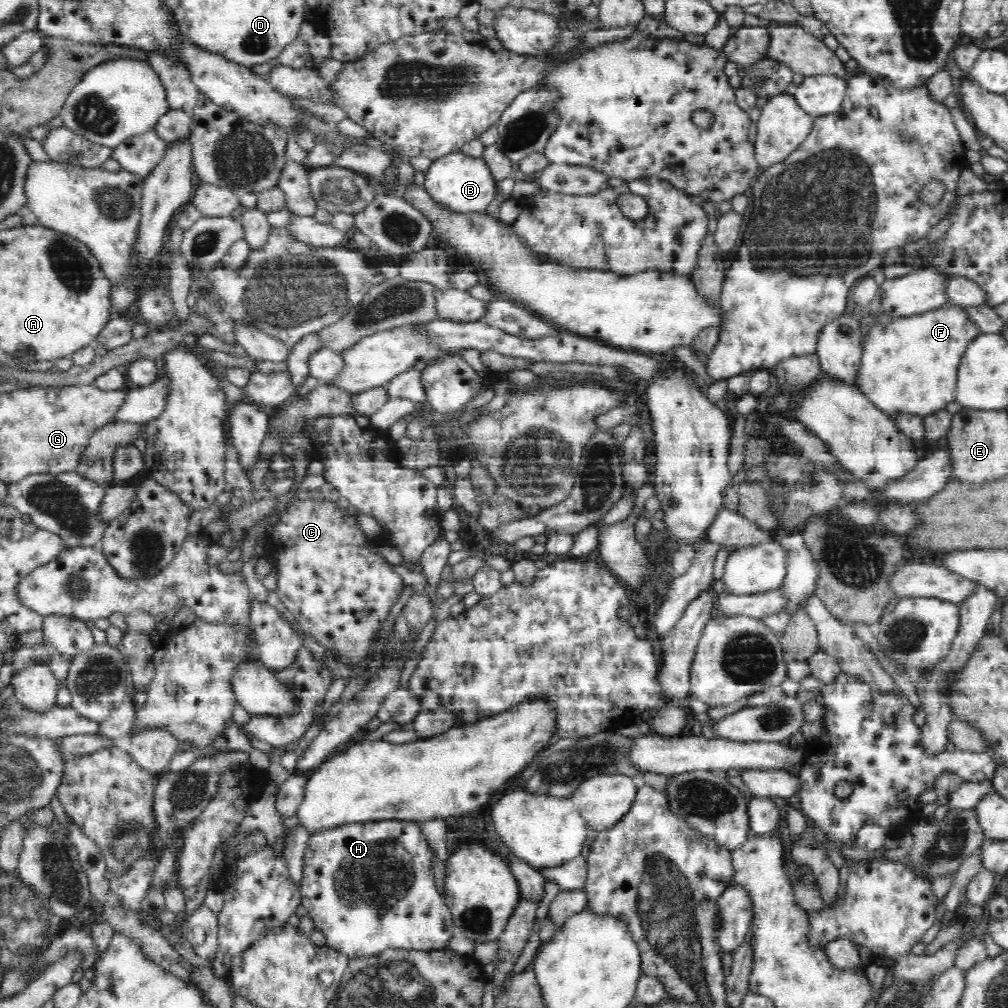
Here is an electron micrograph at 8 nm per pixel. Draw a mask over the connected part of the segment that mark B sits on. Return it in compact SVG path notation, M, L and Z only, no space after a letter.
M454 152L434 161L427 170L425 186L434 200L451 206L456 212L486 211L499 196L498 182L486 161L465 156L461 152Z

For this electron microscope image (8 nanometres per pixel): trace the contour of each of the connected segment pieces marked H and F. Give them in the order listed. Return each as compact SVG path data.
M379 820L369 823L349 824L329 831L322 831L310 836L304 853L303 878L299 891L301 892L302 908L306 910L314 928L320 930L326 938L326 946L341 955L346 955L350 960L364 957L378 956L390 949L399 951L435 951L442 949L452 938L453 918L450 909L440 897L434 883L434 851L428 845L420 822L412 820Z
M944 307L926 314L899 317L887 325L870 329L863 341L860 364L854 372L852 384L882 415L896 422L898 417L908 415L924 420L955 400L955 385L962 354L967 344L981 335L980 330L968 320L962 307Z

